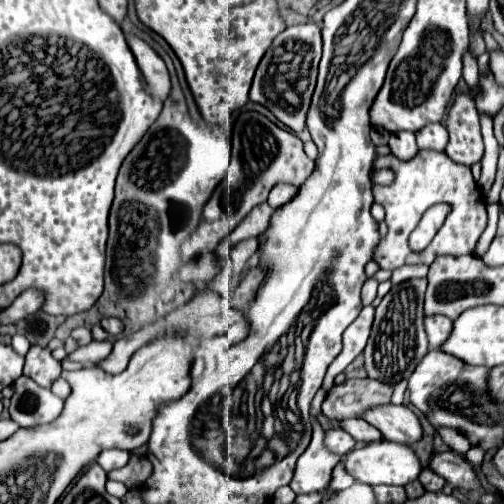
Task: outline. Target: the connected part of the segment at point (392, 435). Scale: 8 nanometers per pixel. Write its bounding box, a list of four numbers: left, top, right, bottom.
[360,404,422,444]

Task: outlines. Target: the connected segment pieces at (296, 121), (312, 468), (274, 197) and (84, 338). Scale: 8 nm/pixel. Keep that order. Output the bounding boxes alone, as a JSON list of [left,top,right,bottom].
[[250,24,322,132],[290,416,340,494],[268,184,298,208],[72,326,92,346]]

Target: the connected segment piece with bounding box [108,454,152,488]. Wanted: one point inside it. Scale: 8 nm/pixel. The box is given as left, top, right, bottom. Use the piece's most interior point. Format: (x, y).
(134, 474)

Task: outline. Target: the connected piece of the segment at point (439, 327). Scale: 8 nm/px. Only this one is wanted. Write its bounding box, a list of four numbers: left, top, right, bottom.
[424,314,452,348]

